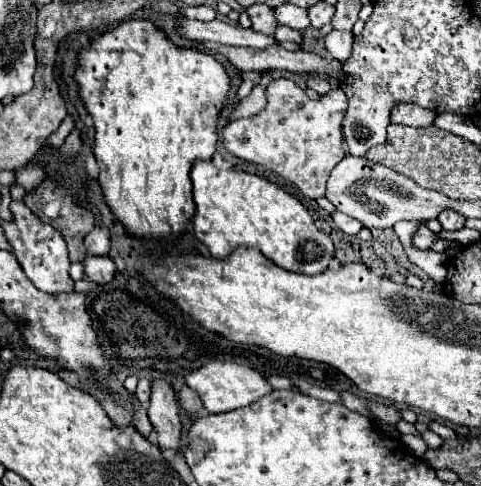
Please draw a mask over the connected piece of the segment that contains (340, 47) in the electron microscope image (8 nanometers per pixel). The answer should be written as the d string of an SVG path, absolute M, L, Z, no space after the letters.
M332 30L326 38L324 38L324 46L326 50L336 58L336 60L348 60L350 52L352 52L352 40L354 34L352 32L342 32L342 30Z

